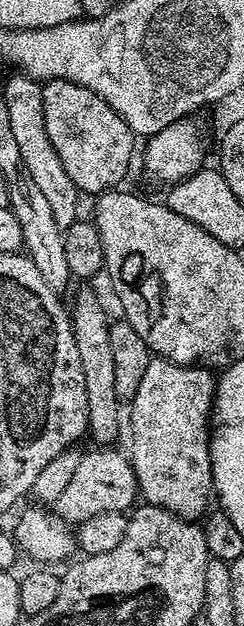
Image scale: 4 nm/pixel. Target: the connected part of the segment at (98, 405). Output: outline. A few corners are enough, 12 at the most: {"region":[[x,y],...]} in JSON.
{"region":[[100,306],[67,307],[82,356],[87,437],[120,438],[110,317]]}

